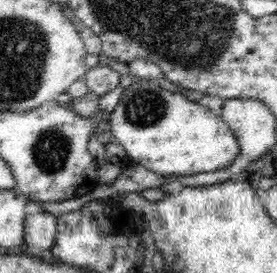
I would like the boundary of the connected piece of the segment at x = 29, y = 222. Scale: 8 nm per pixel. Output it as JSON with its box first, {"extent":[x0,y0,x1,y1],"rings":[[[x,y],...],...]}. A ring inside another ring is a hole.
{"extent":[24,212,57,254],"rings":[[[49,212],[26,214],[24,243],[26,251],[34,254],[37,251],[51,250],[57,239],[57,217]]]}

